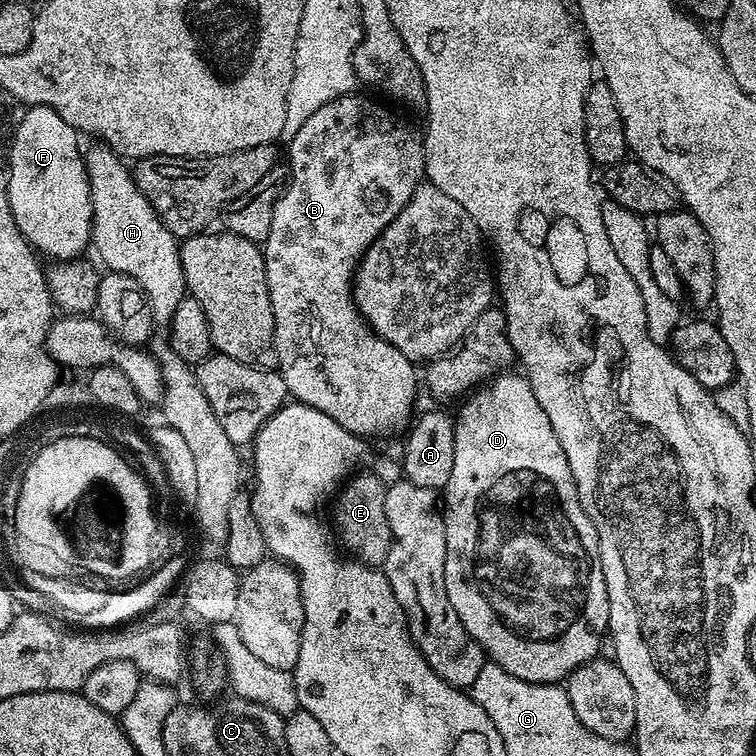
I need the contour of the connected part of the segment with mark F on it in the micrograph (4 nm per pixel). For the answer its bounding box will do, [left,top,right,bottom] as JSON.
[6,104,92,261]

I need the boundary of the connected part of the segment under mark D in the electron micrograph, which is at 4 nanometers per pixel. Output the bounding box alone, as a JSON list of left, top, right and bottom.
[442,374,608,685]

